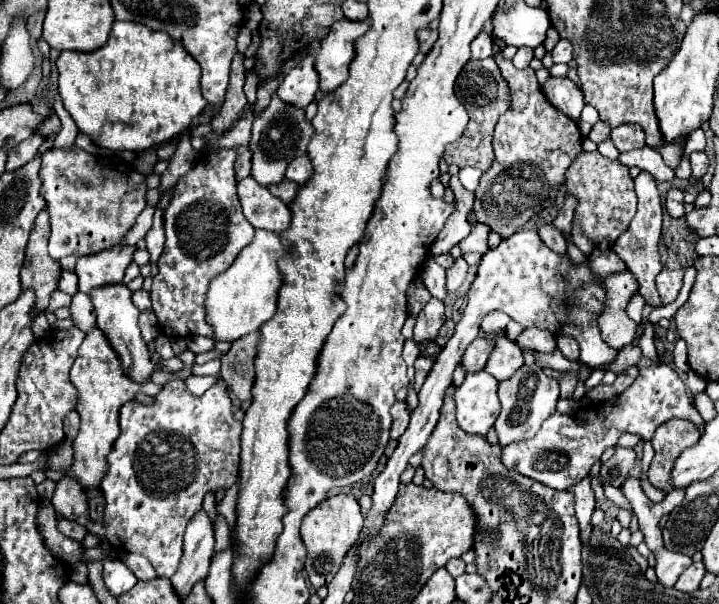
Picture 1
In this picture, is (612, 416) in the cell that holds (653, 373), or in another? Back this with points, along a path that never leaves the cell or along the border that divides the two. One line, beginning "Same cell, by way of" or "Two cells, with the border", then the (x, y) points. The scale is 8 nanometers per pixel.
Same cell, by way of (639, 403)

